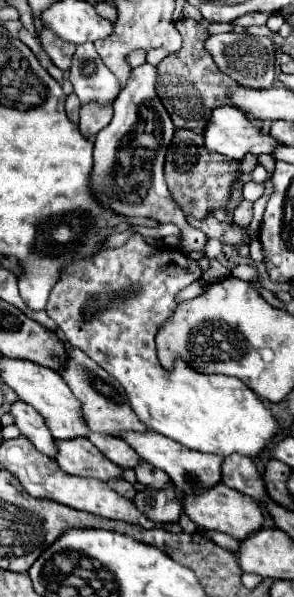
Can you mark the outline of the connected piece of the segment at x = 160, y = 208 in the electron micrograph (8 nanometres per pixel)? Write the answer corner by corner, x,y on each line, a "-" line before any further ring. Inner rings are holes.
149,63
135,67
131,71
131,79
113,103
113,121
97,133
93,151
93,191
105,207
111,207
115,213
125,217
153,217
161,223
175,223
183,237
183,249
205,253
209,237
201,229
189,225
165,183
165,151
173,139
173,131
175,125
157,95
157,67
-
123,147
133,151
131,167
119,167
117,153

